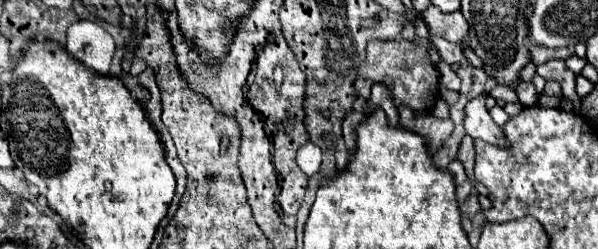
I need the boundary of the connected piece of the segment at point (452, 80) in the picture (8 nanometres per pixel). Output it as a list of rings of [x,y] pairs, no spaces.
[[[439,61],[437,69],[439,69],[439,73],[441,73],[441,83],[443,83],[447,89],[459,91],[459,85],[461,85],[461,81],[459,81],[459,77],[457,77],[457,75],[451,71],[451,67],[449,67],[445,61]]]

